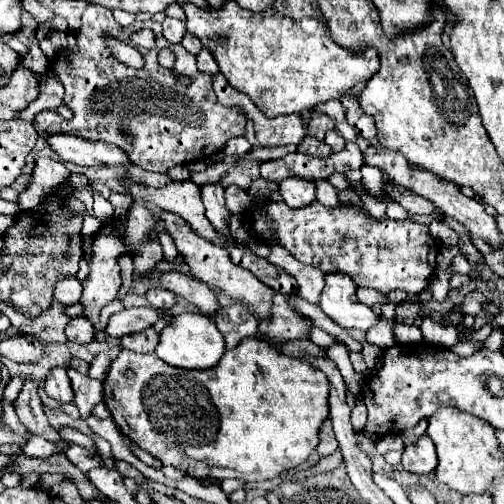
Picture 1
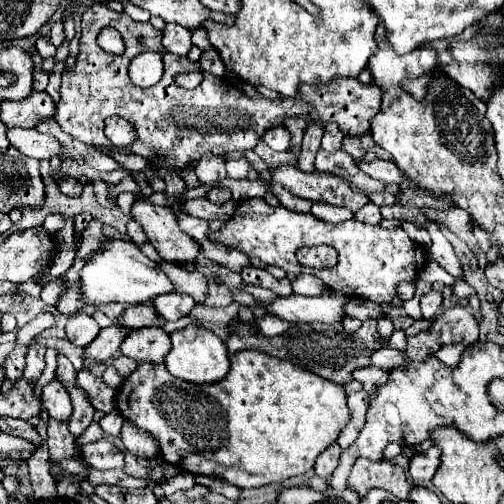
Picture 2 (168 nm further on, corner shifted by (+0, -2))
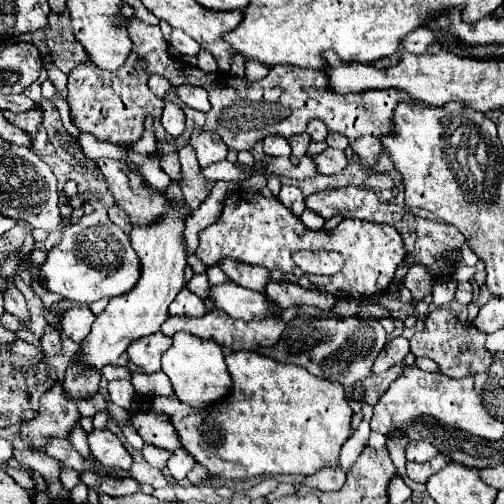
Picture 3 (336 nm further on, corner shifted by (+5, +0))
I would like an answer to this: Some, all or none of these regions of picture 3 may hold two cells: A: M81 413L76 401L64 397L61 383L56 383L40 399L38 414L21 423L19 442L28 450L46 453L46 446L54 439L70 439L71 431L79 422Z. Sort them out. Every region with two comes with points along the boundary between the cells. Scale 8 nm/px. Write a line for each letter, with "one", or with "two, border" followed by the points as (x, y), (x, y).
A: one

